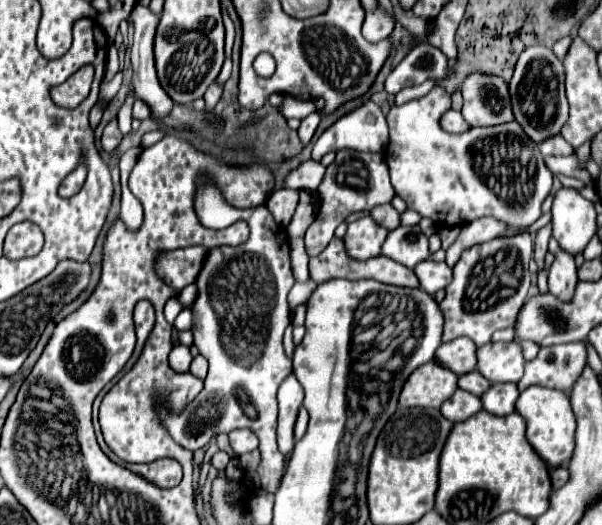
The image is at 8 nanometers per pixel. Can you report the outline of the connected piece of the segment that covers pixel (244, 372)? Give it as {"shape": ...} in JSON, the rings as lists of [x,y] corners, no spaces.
{"shape":[[[198,181],[198,195],[194,201],[194,209],[198,219],[204,227],[210,229],[224,229],[238,220],[248,221],[250,227],[250,239],[236,247],[214,247],[206,253],[206,263],[202,263],[202,269],[196,277],[196,299],[192,303],[192,335],[194,345],[198,347],[200,355],[208,359],[208,375],[204,381],[204,389],[200,395],[188,403],[180,413],[172,411],[168,405],[163,405],[155,400],[154,409],[162,423],[162,427],[170,433],[170,437],[190,449],[196,451],[204,447],[214,435],[218,433],[230,433],[234,429],[246,427],[256,433],[260,439],[260,453],[262,461],[258,465],[258,475],[262,485],[266,485],[268,493],[276,493],[280,487],[280,479],[286,469],[286,457],[280,453],[276,445],[276,417],[278,417],[278,385],[292,373],[292,361],[286,357],[282,347],[282,335],[286,325],[290,323],[290,307],[286,301],[288,291],[294,285],[292,269],[290,269],[290,247],[286,233],[280,225],[274,221],[272,213],[266,209],[266,205],[250,207],[249,209],[236,208],[224,201],[222,193],[208,181]]]}

